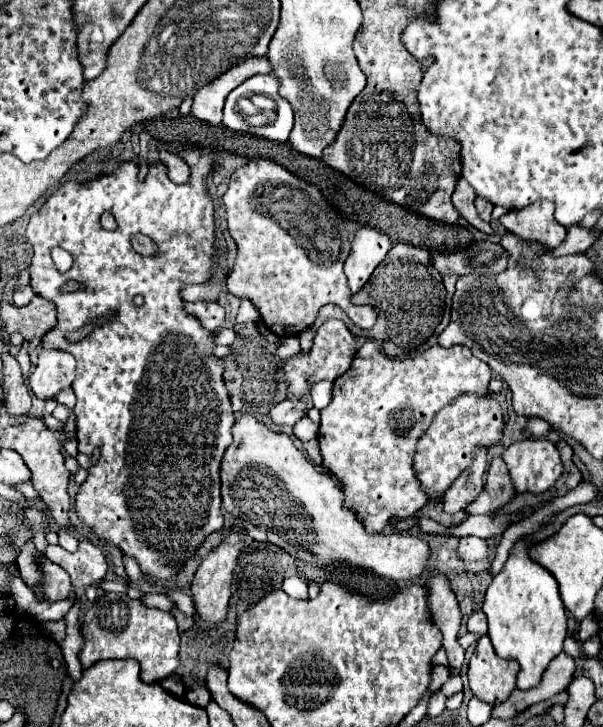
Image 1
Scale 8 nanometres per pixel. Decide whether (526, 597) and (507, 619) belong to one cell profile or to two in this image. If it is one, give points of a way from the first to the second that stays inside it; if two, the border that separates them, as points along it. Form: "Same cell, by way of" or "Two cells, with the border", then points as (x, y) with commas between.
Same cell, by way of (518, 608)

